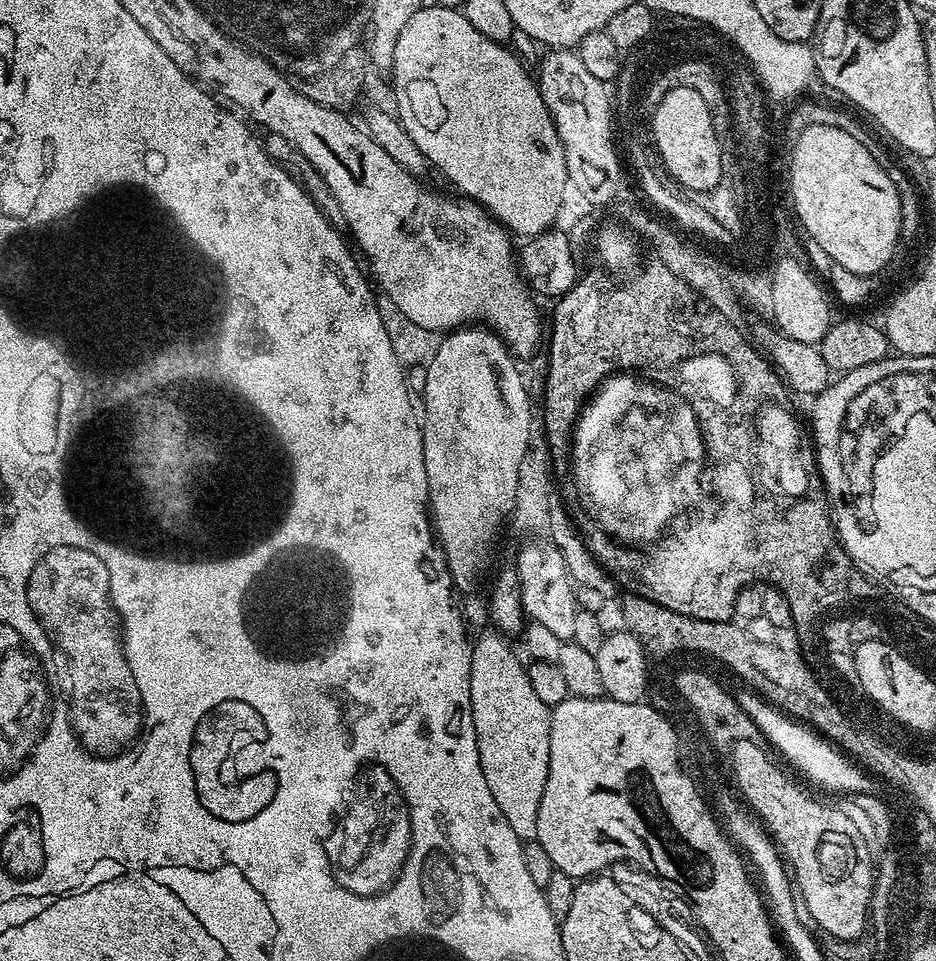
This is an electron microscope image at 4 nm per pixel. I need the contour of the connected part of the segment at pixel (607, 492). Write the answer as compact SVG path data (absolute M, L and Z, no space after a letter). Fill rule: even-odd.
M617 374L609 376L584 405L572 433L570 467L576 484L580 488L580 495L594 513L596 523L617 541L627 542L632 546L644 546L649 542L659 541L662 536L660 531L675 518L676 512L682 511L687 504L695 502L696 495L700 492L700 475L704 472L704 452L706 453L706 441L703 432L700 431L700 424L696 421L691 405L679 393L636 374Z

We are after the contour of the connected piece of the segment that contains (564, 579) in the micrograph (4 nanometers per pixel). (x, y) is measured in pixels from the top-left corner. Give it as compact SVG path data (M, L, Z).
M547 539L532 540L520 548L516 556L516 576L520 601L524 606L524 615L531 623L546 626L551 633L562 641L572 640L574 618L578 611L578 594L572 589L572 580L568 577L569 565L564 564L559 547Z

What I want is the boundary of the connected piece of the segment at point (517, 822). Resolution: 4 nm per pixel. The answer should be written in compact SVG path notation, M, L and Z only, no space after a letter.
M495 631L485 636L475 637L472 644L472 661L470 662L470 702L474 730L478 742L478 758L482 774L486 774L486 786L502 810L502 818L510 822L510 830L518 834L522 842L534 840L538 834L538 806L542 802L542 790L546 790L546 774L550 766L550 722L552 708L534 694L530 687L527 667L512 653L503 635Z

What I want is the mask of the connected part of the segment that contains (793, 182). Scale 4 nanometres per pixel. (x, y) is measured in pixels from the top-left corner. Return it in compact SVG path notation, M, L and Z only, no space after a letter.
M810 126L809 128L799 129L796 145L792 148L792 157L788 160L788 192L792 195L791 211L794 213L795 219L798 221L799 227L806 233L807 239L818 242L818 246L822 246L822 250L826 250L826 254L830 254L832 261L838 266L842 266L846 270L850 270L854 276L875 277L875 272L880 272L892 260L892 255L896 252L896 243L900 240L900 224L902 225L902 209L900 207L900 195L894 186L894 182L890 182L888 177L888 169L882 163L876 161L876 152L871 148L862 146L862 142L858 142L858 138L854 138L854 134L846 134L846 130L838 130L838 126Z

